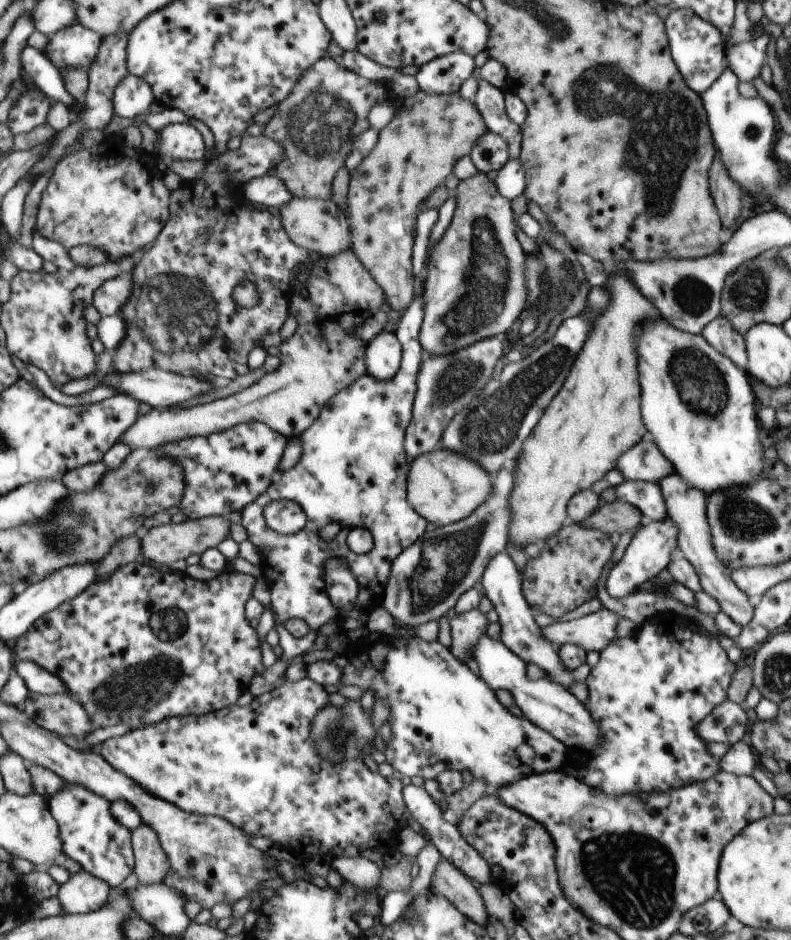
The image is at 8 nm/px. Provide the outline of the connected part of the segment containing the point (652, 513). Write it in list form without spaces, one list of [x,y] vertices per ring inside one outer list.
[[[625,480],[617,487],[619,499],[638,508],[647,520],[662,520],[667,514],[666,500],[657,483]]]

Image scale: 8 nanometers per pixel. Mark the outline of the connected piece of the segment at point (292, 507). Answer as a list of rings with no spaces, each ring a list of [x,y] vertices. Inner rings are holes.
[[[294,500],[274,501],[267,506],[267,522],[270,529],[282,534],[294,534],[308,526],[308,512]]]

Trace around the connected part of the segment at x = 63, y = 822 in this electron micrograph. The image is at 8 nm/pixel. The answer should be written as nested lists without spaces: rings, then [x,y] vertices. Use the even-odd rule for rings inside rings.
[[[64,781],[64,788],[49,799],[51,811],[63,830],[65,854],[79,862],[83,869],[108,881],[112,887],[122,886],[137,867],[133,831],[116,818],[112,800],[92,792],[84,784]]]

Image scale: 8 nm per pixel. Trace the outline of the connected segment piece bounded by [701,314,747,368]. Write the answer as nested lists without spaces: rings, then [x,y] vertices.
[[[721,314],[708,323],[701,332],[702,336],[718,352],[730,357],[742,368],[747,367],[747,352],[744,336],[732,328],[732,324]]]

